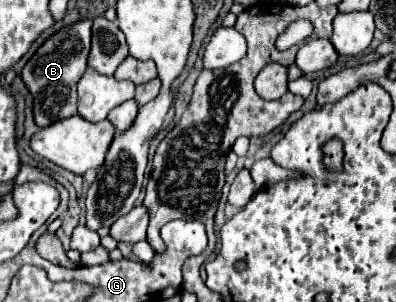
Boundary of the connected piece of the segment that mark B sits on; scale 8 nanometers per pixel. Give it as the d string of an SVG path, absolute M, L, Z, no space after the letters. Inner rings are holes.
M80 19L62 27L48 37L24 65L20 77L34 97L34 119L38 127L46 127L58 119L76 115L76 83L86 69L86 57L90 51L90 19Z

